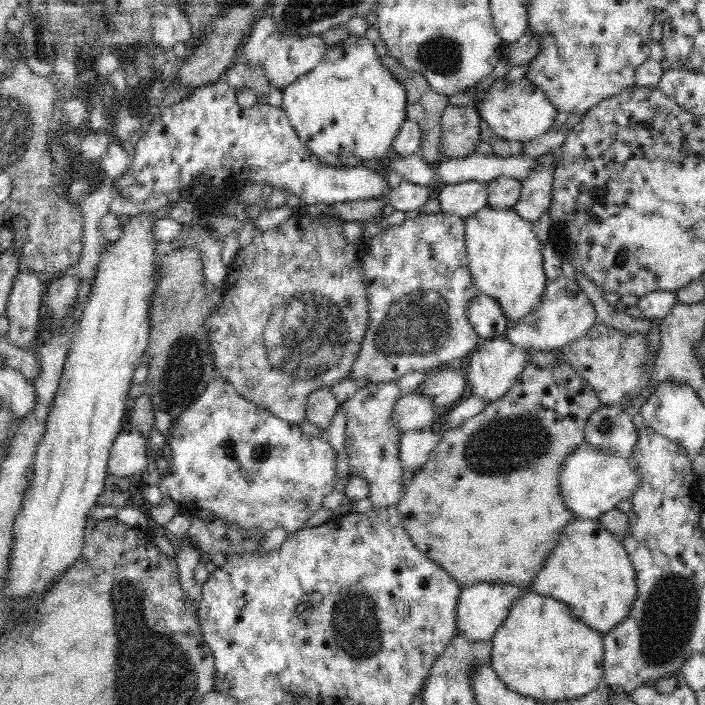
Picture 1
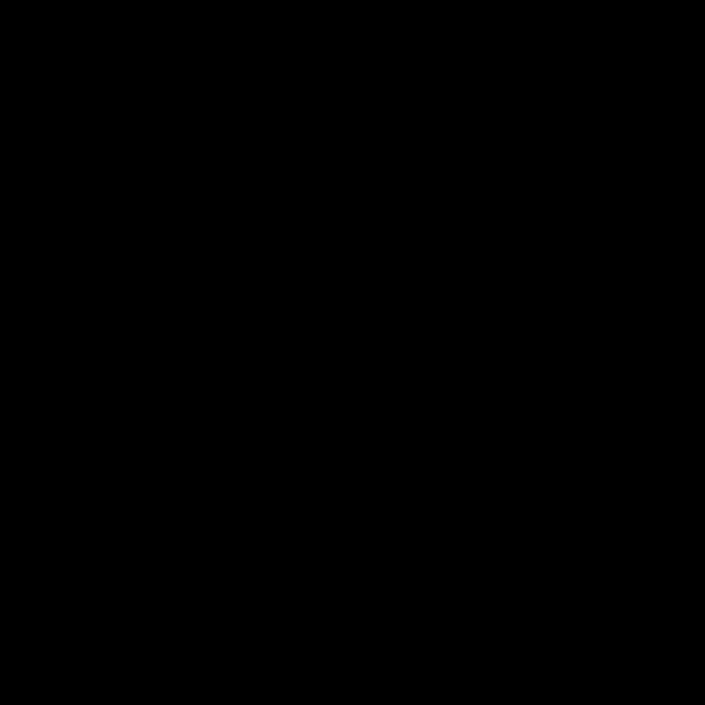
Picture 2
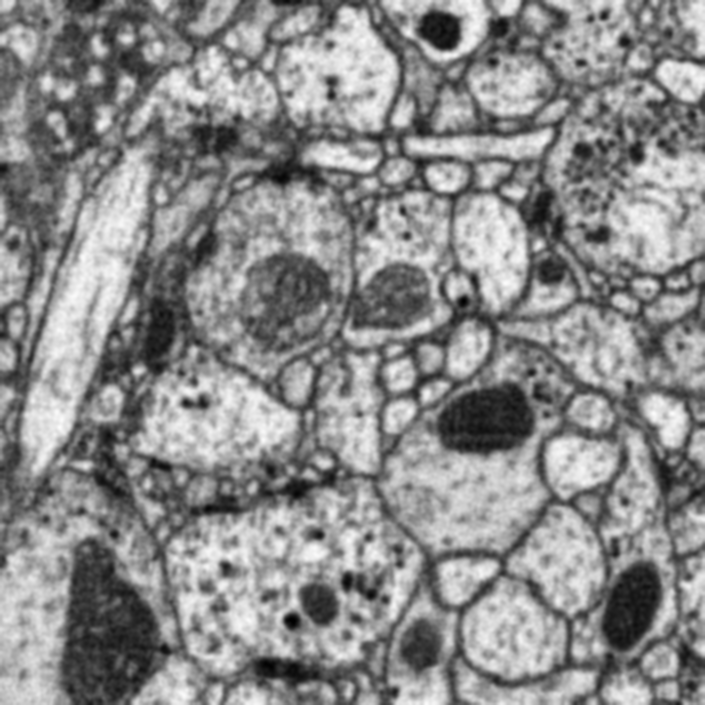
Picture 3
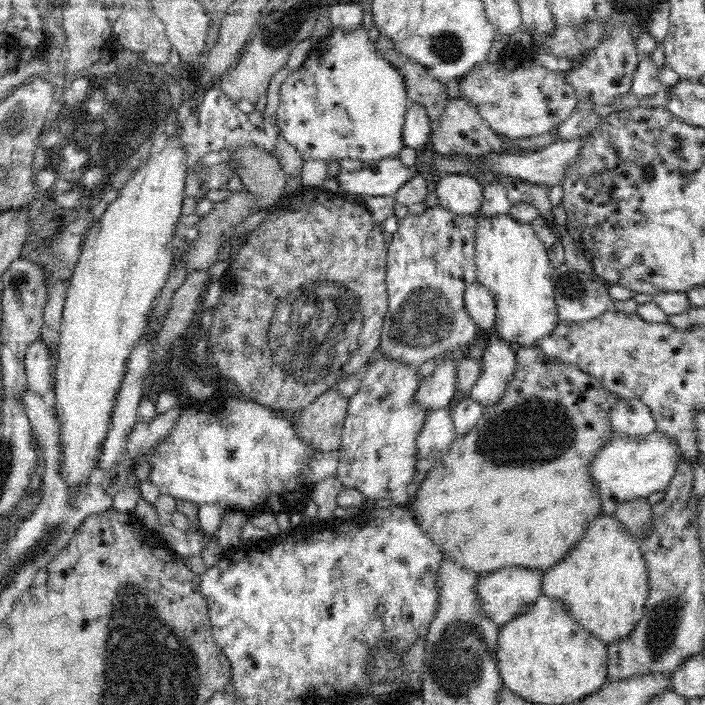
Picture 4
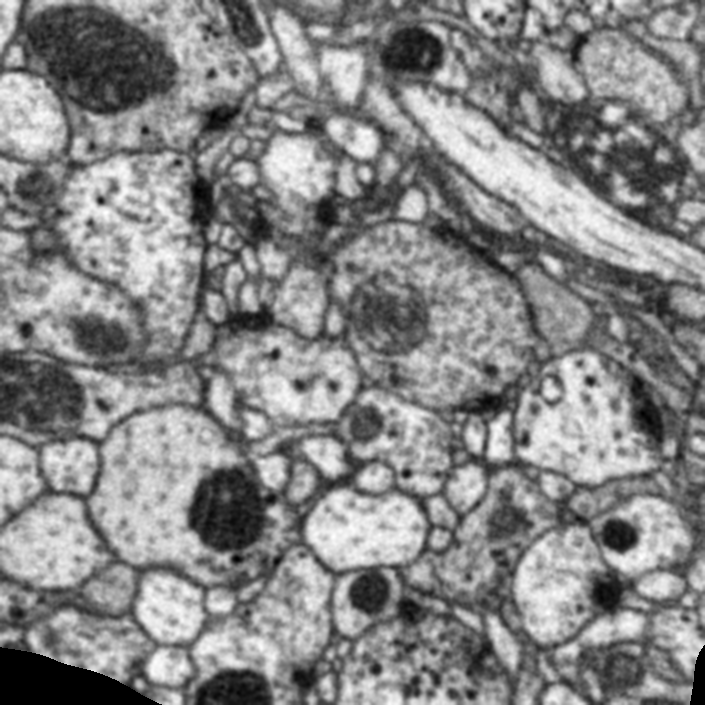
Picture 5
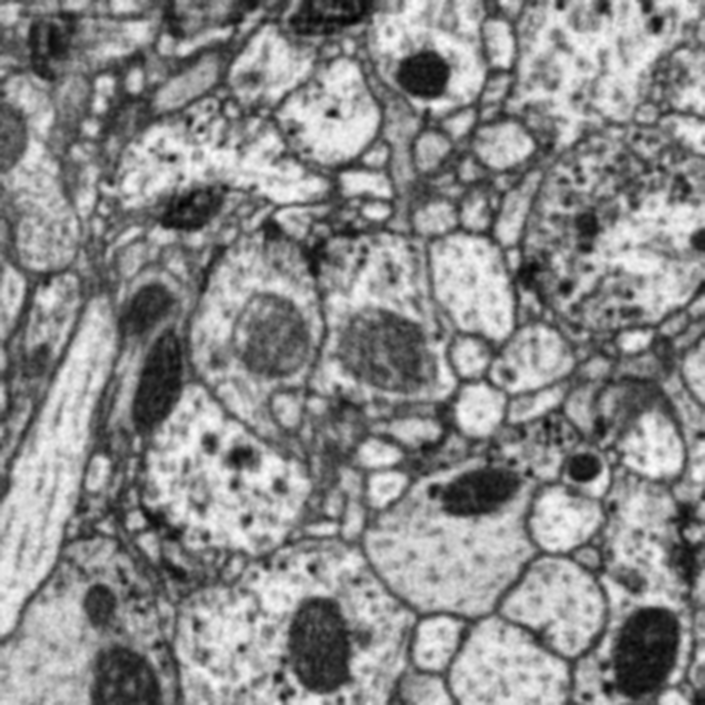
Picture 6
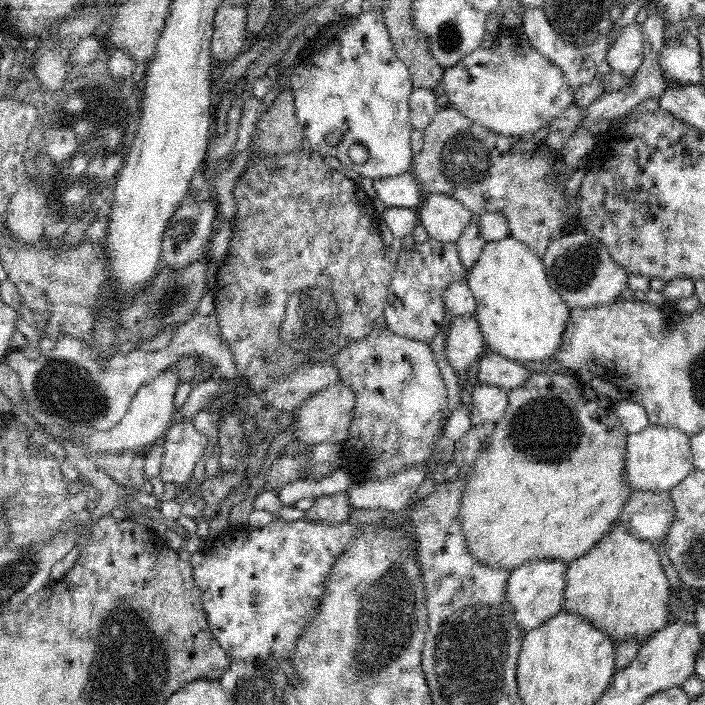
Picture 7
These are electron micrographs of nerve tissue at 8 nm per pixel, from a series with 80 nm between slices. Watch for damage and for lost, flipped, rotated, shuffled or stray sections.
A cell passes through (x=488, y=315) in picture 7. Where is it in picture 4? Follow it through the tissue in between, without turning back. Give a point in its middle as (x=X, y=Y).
(x=513, y=263)

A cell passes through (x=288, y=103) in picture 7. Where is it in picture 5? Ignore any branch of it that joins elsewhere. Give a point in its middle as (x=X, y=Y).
(x=563, y=319)

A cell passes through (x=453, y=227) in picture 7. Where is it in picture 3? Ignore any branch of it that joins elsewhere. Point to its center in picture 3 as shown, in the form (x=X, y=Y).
(x=448, y=178)

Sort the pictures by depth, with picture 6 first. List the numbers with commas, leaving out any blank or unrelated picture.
6, 1, 3, 4, 5, 7

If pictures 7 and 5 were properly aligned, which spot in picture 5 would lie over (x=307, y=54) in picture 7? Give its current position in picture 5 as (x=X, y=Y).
(x=636, y=386)

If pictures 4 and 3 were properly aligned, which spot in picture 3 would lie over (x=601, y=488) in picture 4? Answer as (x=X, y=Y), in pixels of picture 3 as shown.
(x=562, y=477)

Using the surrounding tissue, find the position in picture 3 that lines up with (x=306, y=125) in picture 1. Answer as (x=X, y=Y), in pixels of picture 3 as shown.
(x=297, y=93)

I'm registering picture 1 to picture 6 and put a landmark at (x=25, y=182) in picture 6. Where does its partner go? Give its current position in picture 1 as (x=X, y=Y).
(x=33, y=181)

